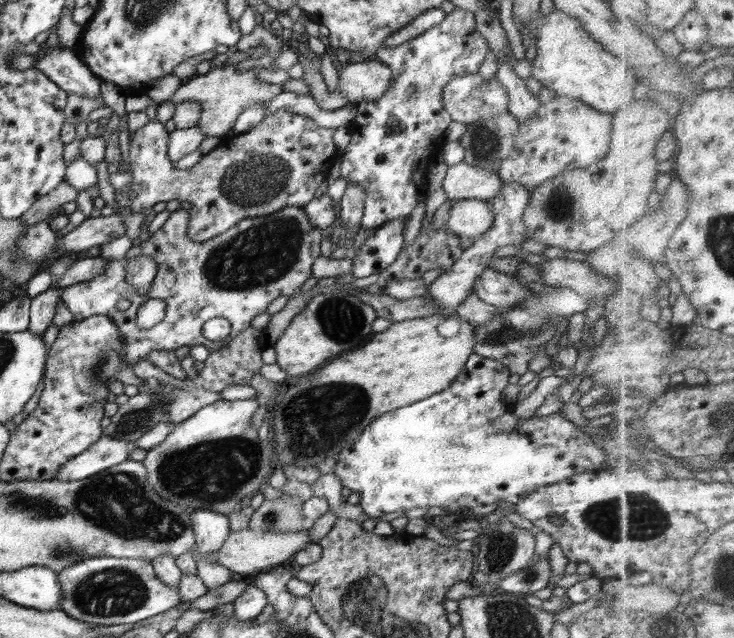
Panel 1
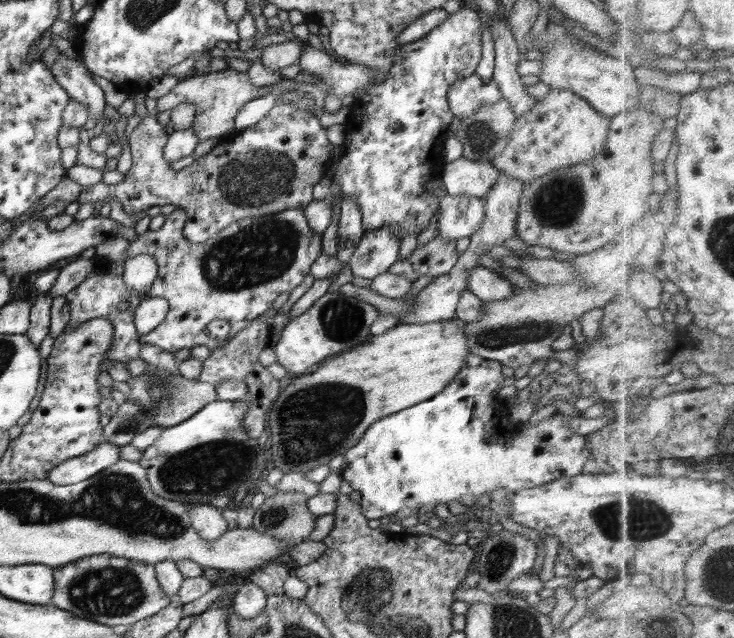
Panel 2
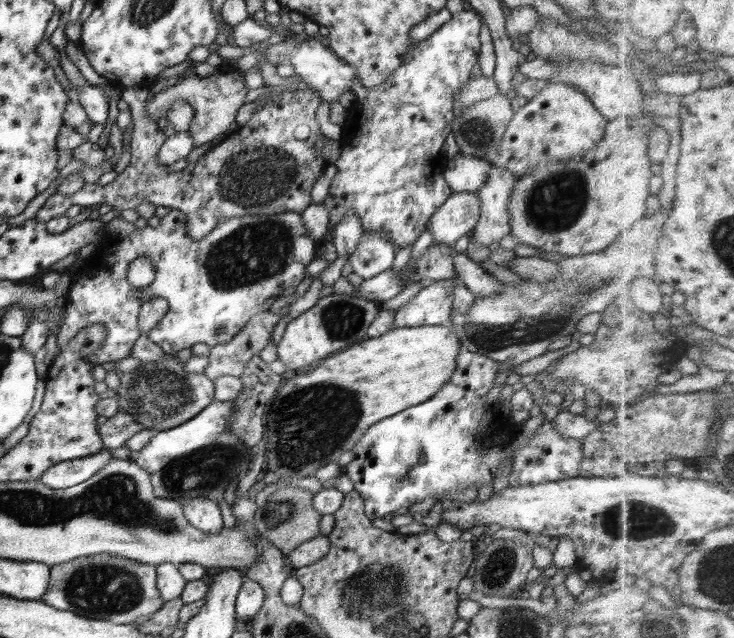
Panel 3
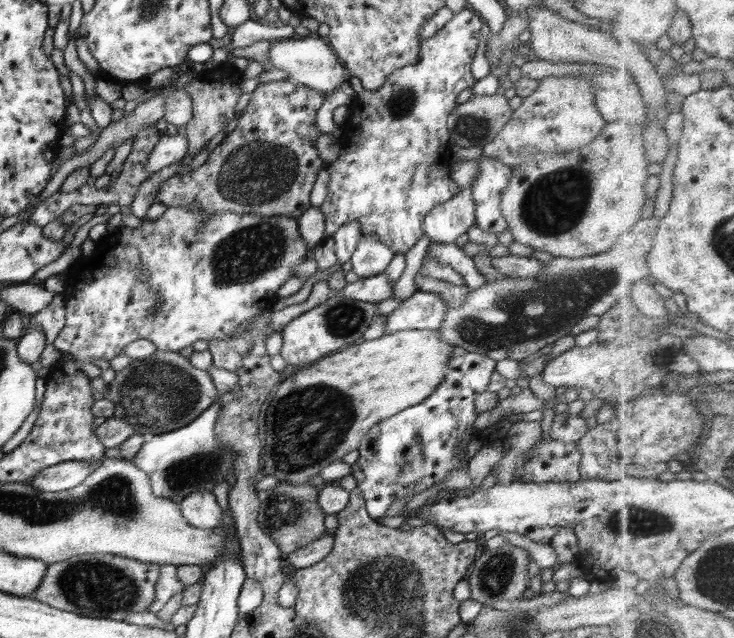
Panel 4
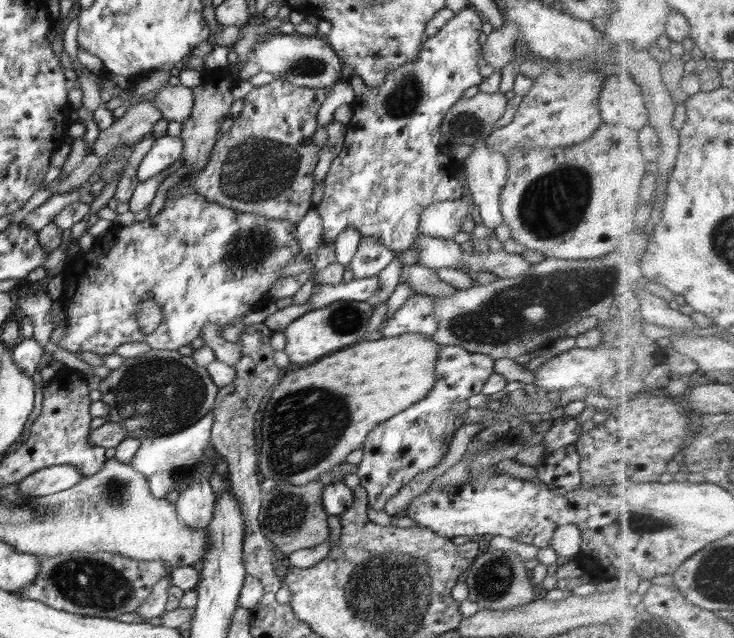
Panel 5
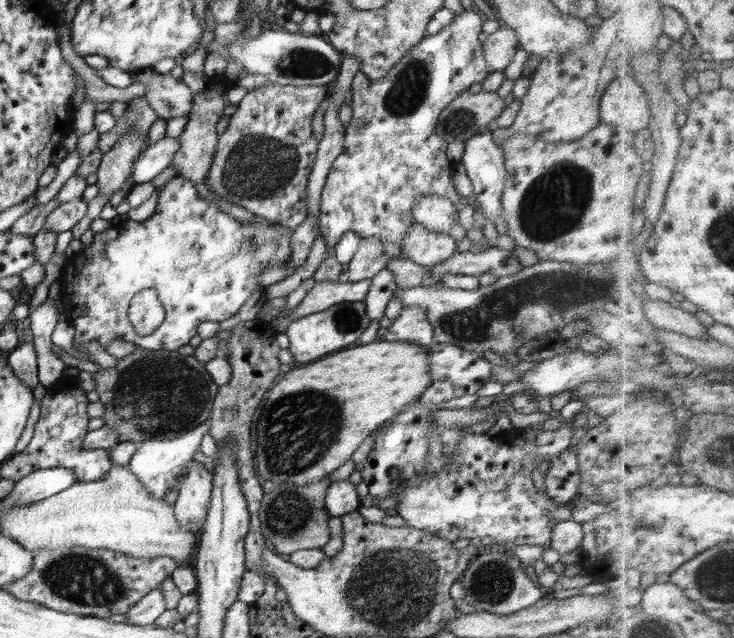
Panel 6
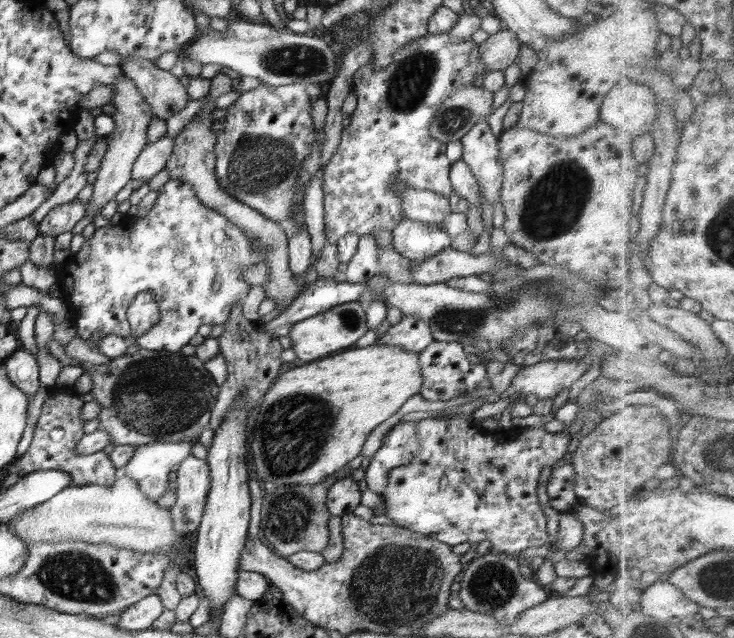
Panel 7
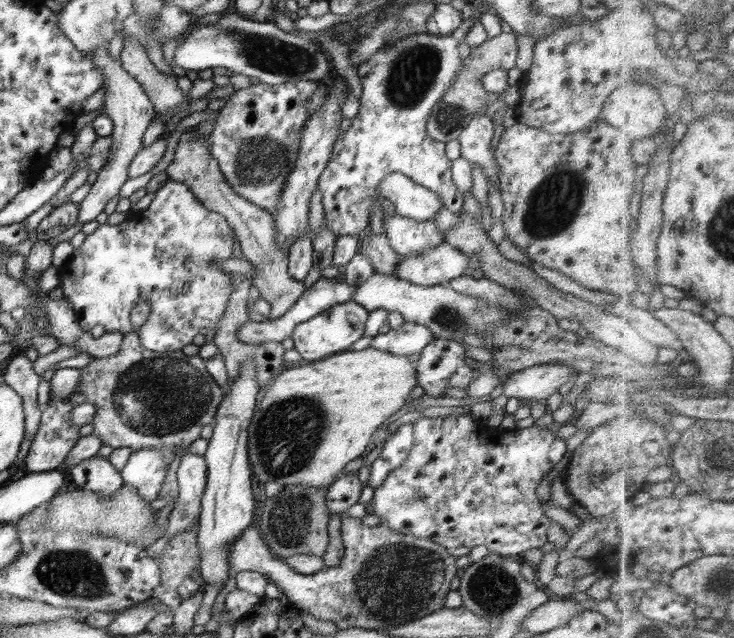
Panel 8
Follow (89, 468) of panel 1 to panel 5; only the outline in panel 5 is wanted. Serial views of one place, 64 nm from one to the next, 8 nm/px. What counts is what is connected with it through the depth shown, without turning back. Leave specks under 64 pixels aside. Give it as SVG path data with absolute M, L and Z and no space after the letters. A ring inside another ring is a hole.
M50 466L22 479L18 483L18 494L22 498L56 494L76 486L83 478L76 466Z

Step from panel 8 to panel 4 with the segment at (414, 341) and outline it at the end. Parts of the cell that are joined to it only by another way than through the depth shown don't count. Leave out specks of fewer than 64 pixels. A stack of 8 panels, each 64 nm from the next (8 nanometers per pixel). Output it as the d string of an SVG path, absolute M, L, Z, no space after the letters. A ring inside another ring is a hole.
M417 291L388 314L384 332L392 334L398 330L439 330L446 309L447 303L444 298L440 298L440 294Z

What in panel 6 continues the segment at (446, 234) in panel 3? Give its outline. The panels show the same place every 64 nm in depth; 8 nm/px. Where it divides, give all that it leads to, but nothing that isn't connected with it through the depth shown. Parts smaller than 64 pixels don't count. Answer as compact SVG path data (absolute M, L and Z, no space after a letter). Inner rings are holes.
M434 194L420 195L411 208L411 218L429 232L450 234L452 223L459 216L455 207L450 199Z

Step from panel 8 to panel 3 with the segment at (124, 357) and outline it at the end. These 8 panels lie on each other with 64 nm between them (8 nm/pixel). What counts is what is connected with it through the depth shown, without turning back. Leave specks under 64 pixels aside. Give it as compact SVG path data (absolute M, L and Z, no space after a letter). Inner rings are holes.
M176 355L165 356L161 360L152 363L141 363L132 372L125 372L119 376L120 385L116 388L120 412L130 412L141 420L144 430L170 430L172 427L182 426L184 422L192 420L196 414L200 414L204 407L215 399L215 384L204 371L200 373L188 373L184 369L184 362L180 362Z

